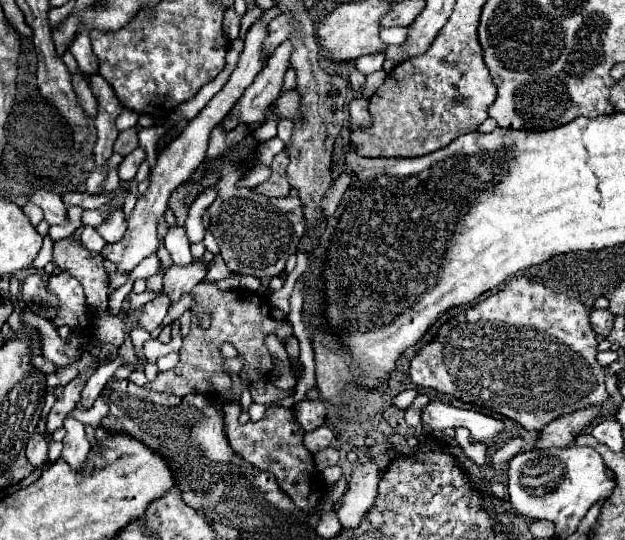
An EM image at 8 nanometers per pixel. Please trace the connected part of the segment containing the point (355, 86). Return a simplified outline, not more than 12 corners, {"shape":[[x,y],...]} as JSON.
{"shape":[[355,70],[348,80],[354,99],[365,99],[362,86],[365,76]]}

